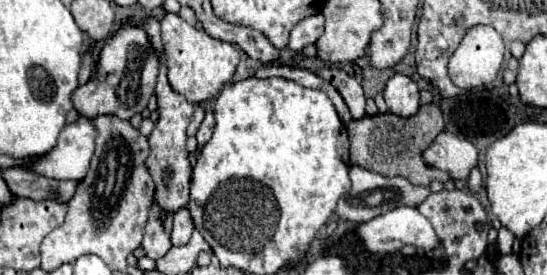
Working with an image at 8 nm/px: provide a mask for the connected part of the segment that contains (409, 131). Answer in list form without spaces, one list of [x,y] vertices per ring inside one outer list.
[[[435,103],[421,105],[419,113],[407,119],[397,117],[393,113],[377,113],[373,117],[365,117],[359,121],[353,119],[345,125],[351,141],[351,165],[361,165],[363,169],[369,169],[387,177],[399,175],[411,181],[413,185],[423,185],[423,187],[429,187],[431,181],[435,179],[445,183],[451,177],[445,171],[425,165],[421,159],[423,149],[433,143],[433,139],[443,131],[443,125],[445,123],[443,123],[441,109]]]

